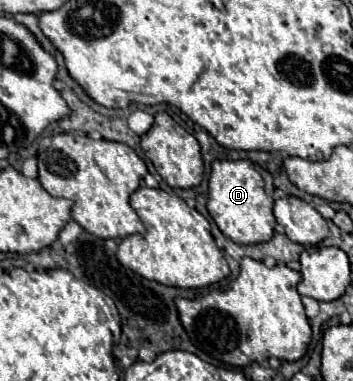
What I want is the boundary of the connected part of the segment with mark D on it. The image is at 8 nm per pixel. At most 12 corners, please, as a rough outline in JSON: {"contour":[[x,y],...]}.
{"contour":[[214,161],[208,213],[238,245],[272,239],[274,189],[252,161]]}

